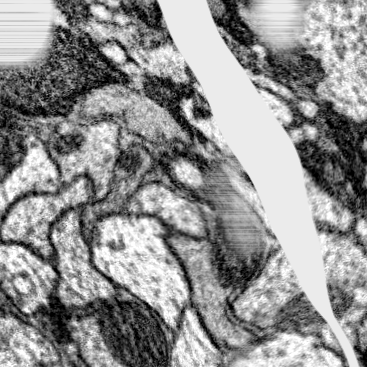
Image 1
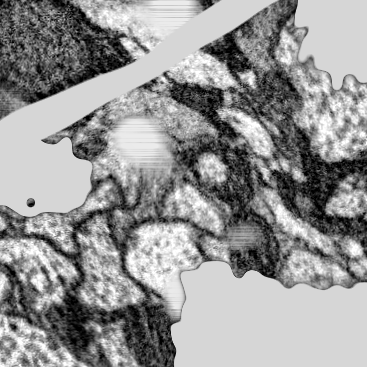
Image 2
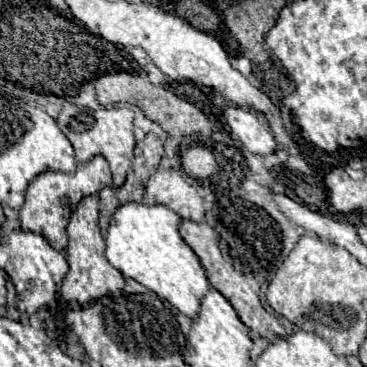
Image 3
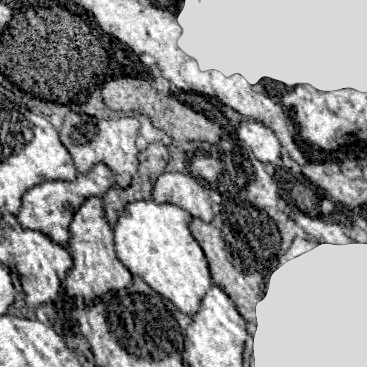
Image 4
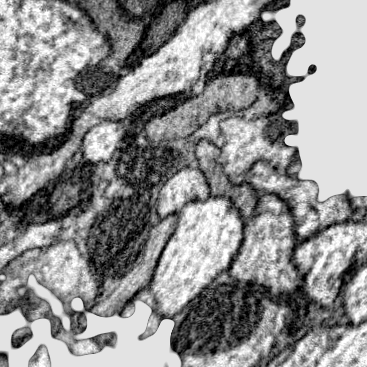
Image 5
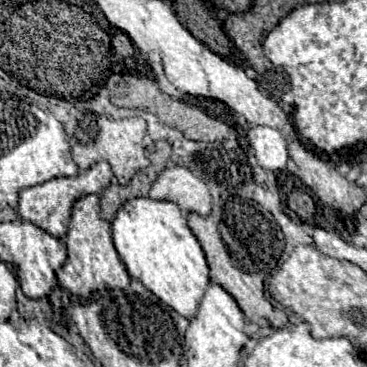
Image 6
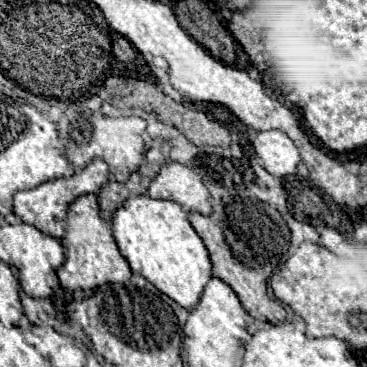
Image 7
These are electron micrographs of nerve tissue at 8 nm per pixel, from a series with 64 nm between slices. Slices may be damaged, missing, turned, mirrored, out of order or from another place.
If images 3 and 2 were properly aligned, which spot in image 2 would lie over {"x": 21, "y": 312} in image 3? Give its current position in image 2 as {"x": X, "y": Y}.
{"x": 30, "y": 311}

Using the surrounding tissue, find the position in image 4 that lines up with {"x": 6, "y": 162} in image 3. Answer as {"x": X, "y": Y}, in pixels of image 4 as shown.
{"x": 5, "y": 174}

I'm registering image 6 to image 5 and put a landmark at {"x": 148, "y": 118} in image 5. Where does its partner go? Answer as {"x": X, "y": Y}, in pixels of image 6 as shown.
{"x": 221, "y": 118}

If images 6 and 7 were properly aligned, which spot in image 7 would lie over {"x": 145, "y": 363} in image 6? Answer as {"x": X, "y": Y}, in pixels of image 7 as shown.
{"x": 145, "y": 354}

